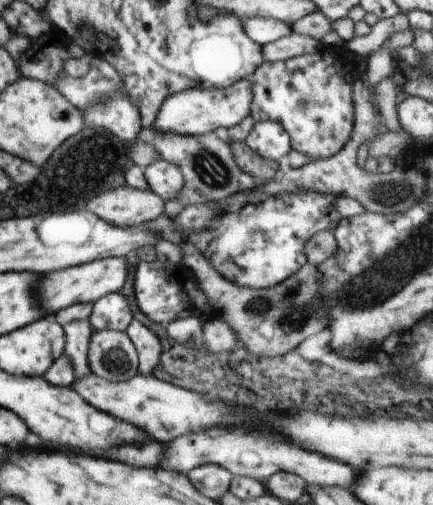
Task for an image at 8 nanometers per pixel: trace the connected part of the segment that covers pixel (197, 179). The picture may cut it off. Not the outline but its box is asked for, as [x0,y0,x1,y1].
[138,125,243,218]

